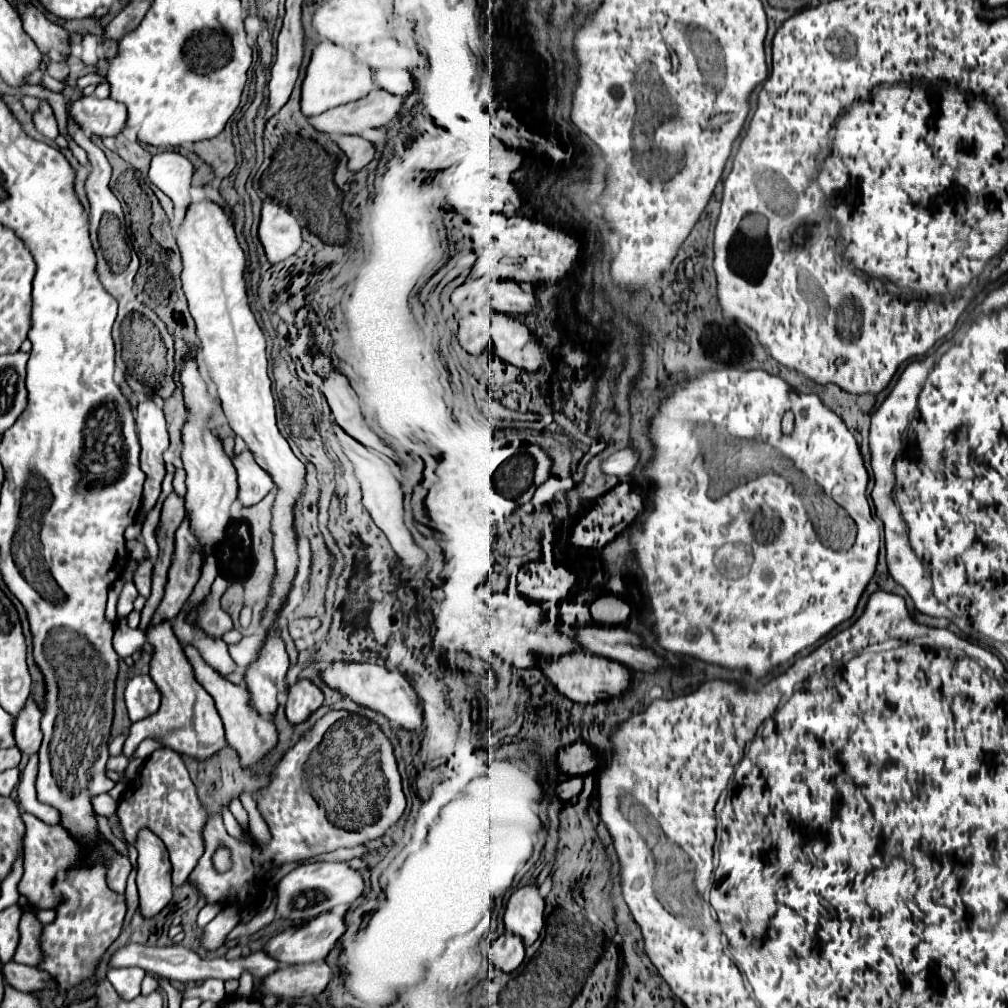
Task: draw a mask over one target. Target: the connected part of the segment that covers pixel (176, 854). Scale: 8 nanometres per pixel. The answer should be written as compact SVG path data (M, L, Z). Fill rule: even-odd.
M159 747L153 751L139 775L127 783L125 793L121 795L117 815L121 819L121 827L125 839L135 843L137 831L149 827L157 837L165 843L169 851L169 861L173 869L173 885L183 885L185 879L195 869L199 857L203 855L203 827L205 827L205 809L197 799L195 787L189 779L185 763L179 753L173 753L167 747Z

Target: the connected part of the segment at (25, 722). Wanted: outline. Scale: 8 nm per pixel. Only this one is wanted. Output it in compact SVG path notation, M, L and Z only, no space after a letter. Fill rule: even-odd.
M31 697L27 699L25 707L21 709L21 715L17 717L17 725L15 725L15 739L17 739L17 747L31 755L35 751L39 751L41 745L41 729L39 729L39 721L43 717L43 711L39 707L39 703L35 703Z

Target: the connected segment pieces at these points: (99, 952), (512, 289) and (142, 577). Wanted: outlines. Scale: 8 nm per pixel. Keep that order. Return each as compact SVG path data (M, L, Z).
M101 863L93 867L71 869L57 881L57 889L63 895L63 903L57 907L57 919L43 927L41 949L45 959L41 969L49 971L61 989L81 983L85 977L95 973L107 947L119 937L125 919L125 895L113 893L105 883L105 869Z
M499 281L489 287L489 305L505 315L523 315L535 307L535 297L529 285Z
M141 561L133 573L135 587L143 597L149 597L149 591L151 591L151 569L153 569L151 561Z

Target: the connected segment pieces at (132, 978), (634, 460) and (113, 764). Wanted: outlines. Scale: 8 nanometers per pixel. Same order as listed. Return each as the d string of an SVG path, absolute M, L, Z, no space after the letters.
M139 967L129 969L109 969L107 981L113 985L113 989L119 993L121 999L133 999L141 993L141 981L145 977L145 971Z
M627 447L627 449L621 449L613 455L609 455L601 463L601 471L607 473L607 475L617 475L619 479L629 479L629 475L637 469L637 465L639 465L637 451Z
M123 754L119 756L109 756L109 760L107 762L107 769L115 771L117 773L123 772L129 764L129 759L125 757Z

